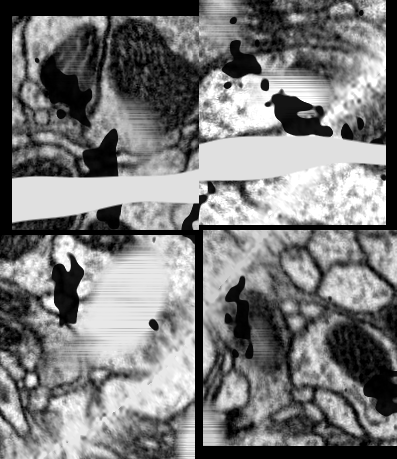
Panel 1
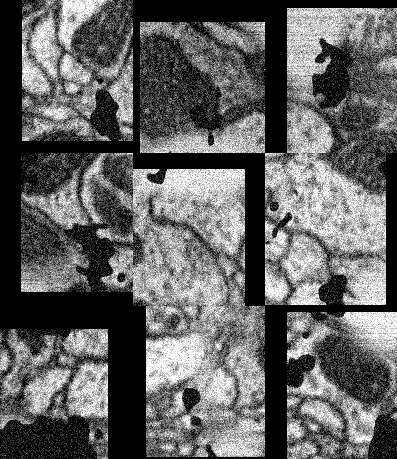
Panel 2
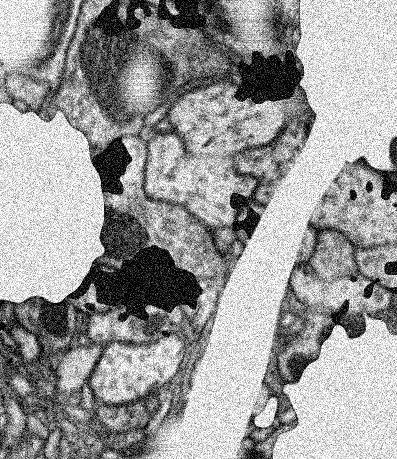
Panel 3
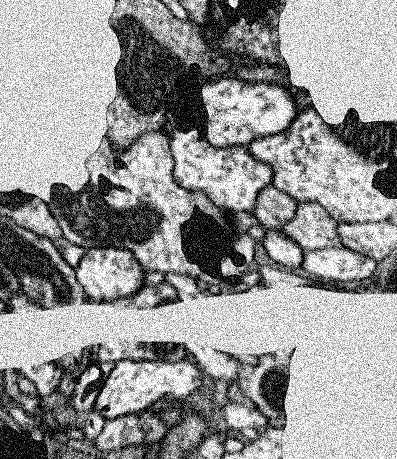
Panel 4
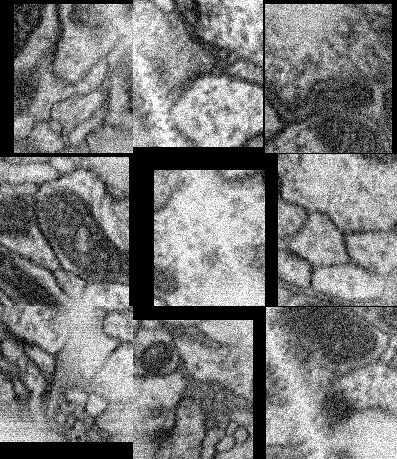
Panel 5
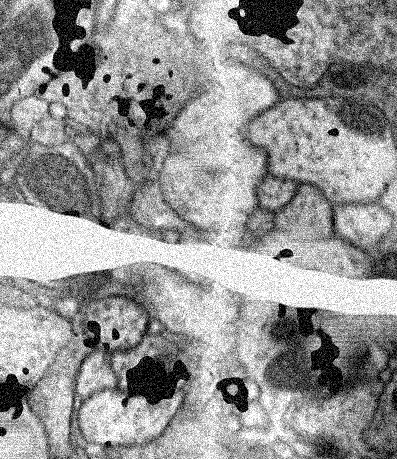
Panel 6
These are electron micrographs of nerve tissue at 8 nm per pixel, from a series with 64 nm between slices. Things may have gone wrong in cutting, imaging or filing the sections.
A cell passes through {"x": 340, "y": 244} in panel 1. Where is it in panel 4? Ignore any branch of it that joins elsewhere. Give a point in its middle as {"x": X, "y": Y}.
{"x": 313, "y": 230}

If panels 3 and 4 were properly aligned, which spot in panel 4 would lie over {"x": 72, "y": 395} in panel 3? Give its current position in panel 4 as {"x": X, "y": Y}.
{"x": 83, "y": 419}

